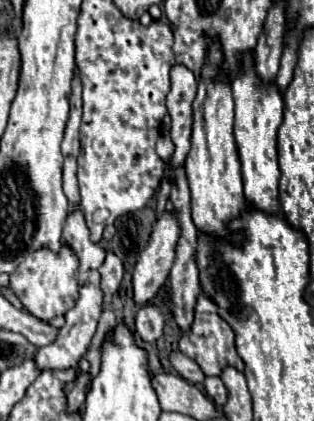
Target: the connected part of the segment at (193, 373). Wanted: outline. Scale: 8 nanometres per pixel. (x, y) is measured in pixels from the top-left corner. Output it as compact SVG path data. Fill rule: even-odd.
M175 351L175 353L171 353L171 363L185 381L189 381L193 385L201 385L205 381L205 373L201 371L201 367L195 361L191 361L187 355Z

